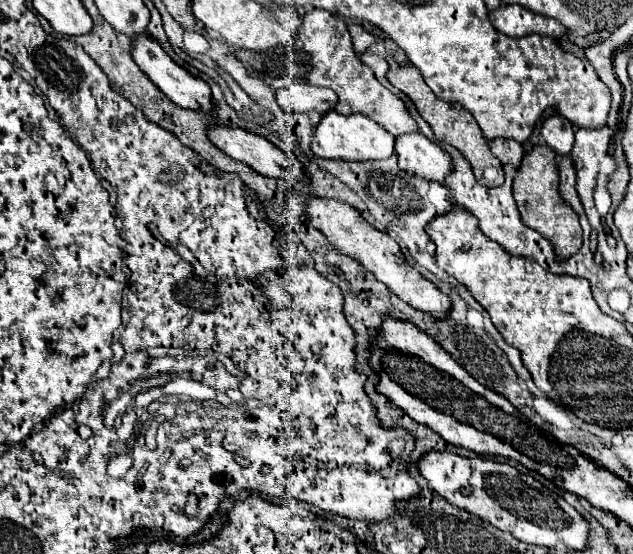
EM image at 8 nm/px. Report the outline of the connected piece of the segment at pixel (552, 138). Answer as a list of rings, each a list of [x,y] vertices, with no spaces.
[[[560,114],[548,116],[540,128],[540,134],[554,152],[558,152],[560,156],[570,154],[574,146],[574,128],[568,120],[564,120],[564,116]]]

